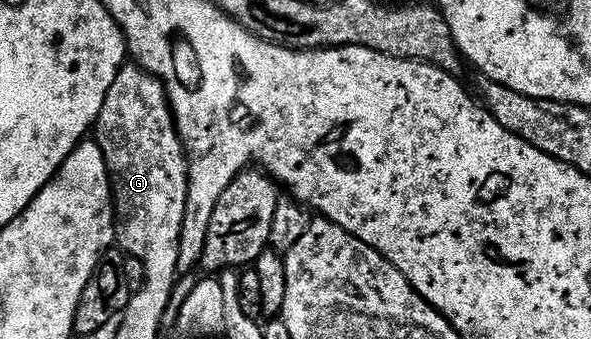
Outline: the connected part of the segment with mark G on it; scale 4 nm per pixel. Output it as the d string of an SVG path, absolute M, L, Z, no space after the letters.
M125 65L117 73L109 93L105 97L105 105L101 105L101 113L93 128L94 142L99 144L101 153L105 157L107 172L111 178L111 197L115 201L115 237L118 246L127 255L137 257L141 261L143 271L151 271L151 291L153 293L176 294L175 278L181 275L179 269L179 238L181 237L181 225L187 216L187 154L183 151L183 142L179 140L179 131L175 128L175 117L171 114L171 105L167 101L167 91L159 82L142 67L138 65Z

